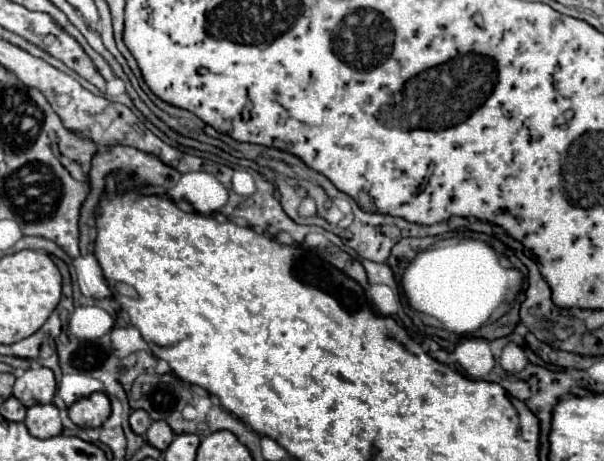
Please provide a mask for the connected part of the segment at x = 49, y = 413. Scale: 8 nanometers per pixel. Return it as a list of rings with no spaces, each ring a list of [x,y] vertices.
[[[53,403],[47,405],[33,405],[27,409],[25,425],[29,433],[37,439],[49,439],[61,433],[61,417],[59,409]]]

